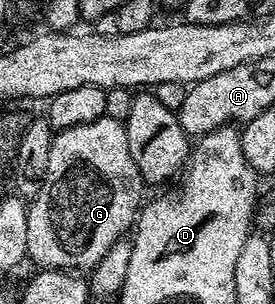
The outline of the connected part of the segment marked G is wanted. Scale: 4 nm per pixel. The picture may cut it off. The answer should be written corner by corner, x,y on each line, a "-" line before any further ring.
103,116
95,119
91,123
83,123
82,125
60,130
54,136
53,142
51,143
51,159
47,163
45,182
41,185
39,195
32,198
31,204
29,205
29,219
27,221
28,260
30,262
34,261
37,267
44,267
46,270
91,271
111,251
111,247
115,247
115,243
122,240
128,234
125,232
129,228
130,230
134,228
137,214
143,204
141,188
143,188
141,172
131,155
131,147
127,147
127,131
120,120

